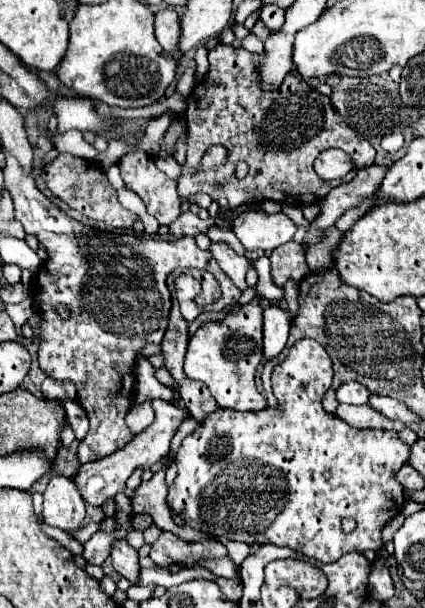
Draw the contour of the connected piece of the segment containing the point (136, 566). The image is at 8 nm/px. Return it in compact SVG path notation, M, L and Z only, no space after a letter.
M118 541L118 545L114 545L112 553L112 563L114 563L114 569L126 577L132 585L136 585L140 581L140 563L138 563L138 551L128 545L126 541Z

